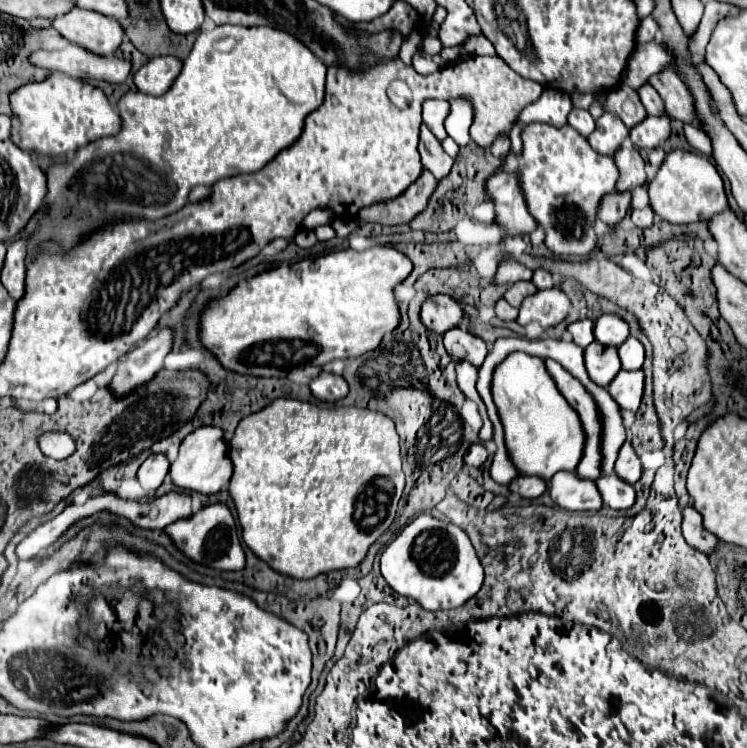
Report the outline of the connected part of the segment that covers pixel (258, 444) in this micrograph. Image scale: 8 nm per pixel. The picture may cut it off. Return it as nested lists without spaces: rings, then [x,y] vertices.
[[[279,397],[261,411],[241,419],[229,443],[229,457],[235,467],[229,491],[247,547],[275,571],[297,579],[357,567],[367,549],[391,525],[405,487],[393,419],[381,411],[361,407],[317,407],[307,401]]]

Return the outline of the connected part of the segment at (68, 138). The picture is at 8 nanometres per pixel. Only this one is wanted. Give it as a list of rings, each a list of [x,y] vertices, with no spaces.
[[[53,73],[41,83],[27,83],[11,93],[11,109],[19,121],[19,133],[11,139],[31,153],[63,155],[119,131],[119,115],[105,93],[93,85],[63,73]]]

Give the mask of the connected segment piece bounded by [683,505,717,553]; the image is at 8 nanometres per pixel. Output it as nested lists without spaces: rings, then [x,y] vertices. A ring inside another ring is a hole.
[[[687,505],[683,509],[683,537],[689,541],[689,545],[697,547],[703,553],[711,553],[717,545],[717,537],[713,537],[701,521],[701,515],[693,509],[693,505]]]

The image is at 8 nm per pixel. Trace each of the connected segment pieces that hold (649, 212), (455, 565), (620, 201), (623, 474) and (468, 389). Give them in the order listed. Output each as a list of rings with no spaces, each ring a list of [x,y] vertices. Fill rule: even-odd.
[[[649,205],[643,207],[643,209],[633,209],[633,211],[631,211],[633,223],[635,223],[637,227],[641,227],[641,229],[651,227],[651,225],[653,225],[653,217],[655,217],[655,213],[653,213],[653,209],[651,209]]]
[[[427,513],[413,519],[385,547],[381,553],[381,573],[395,593],[415,599],[427,611],[461,607],[467,599],[477,595],[485,579],[483,565],[467,533],[461,527]]]
[[[631,191],[629,193],[607,193],[603,199],[601,199],[601,205],[599,205],[599,211],[597,211],[597,217],[607,223],[607,225],[617,225],[623,217],[625,217],[625,211],[631,203]]]
[[[627,439],[627,441],[621,445],[621,449],[619,449],[619,457],[617,457],[617,461],[615,461],[615,473],[617,473],[623,481],[627,481],[627,483],[631,483],[631,485],[633,485],[635,481],[639,481],[639,477],[641,477],[641,461],[639,461],[637,453],[633,451],[629,439]]]
[[[459,361],[457,363],[459,389],[463,389],[463,393],[467,397],[471,397],[473,401],[481,401],[475,391],[475,381],[477,381],[477,369],[473,369],[473,365],[469,365],[469,361]]]

